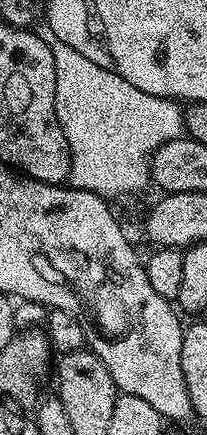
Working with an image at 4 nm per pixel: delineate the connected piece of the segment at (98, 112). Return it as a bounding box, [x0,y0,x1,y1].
[36,25,183,200]

